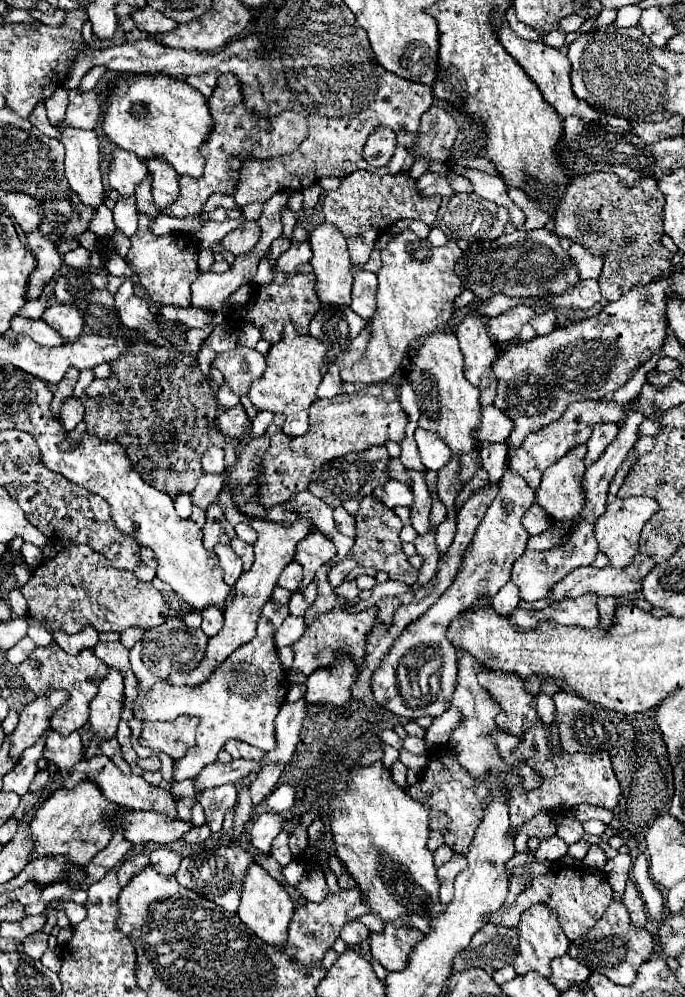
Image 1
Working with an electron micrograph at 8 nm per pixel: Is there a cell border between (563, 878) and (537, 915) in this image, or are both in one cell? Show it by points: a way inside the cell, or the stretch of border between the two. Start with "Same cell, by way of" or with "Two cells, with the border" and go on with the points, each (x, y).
Two cells, with the border (517, 928), (522, 912), (525, 912), (533, 905), (544, 903), (557, 914), (557, 919), (570, 942)

